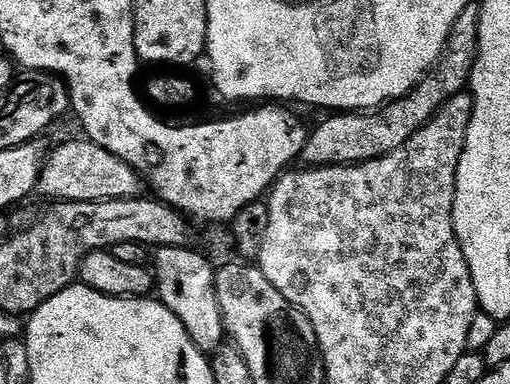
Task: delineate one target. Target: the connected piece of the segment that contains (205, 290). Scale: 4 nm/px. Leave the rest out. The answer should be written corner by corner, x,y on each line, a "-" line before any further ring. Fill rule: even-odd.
194,247
186,248
161,248
154,253
153,264
153,288
157,293
160,304
165,305
185,326
189,338
198,346
204,354
214,354
224,347
225,329
223,326
223,315
221,314
221,302
217,302
217,286
215,285
216,265
211,265
199,252
194,252

